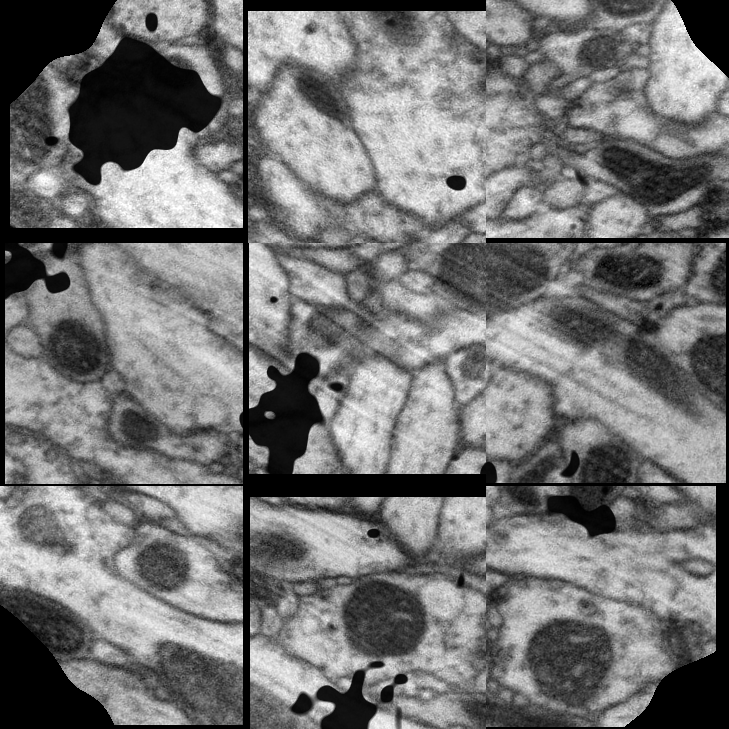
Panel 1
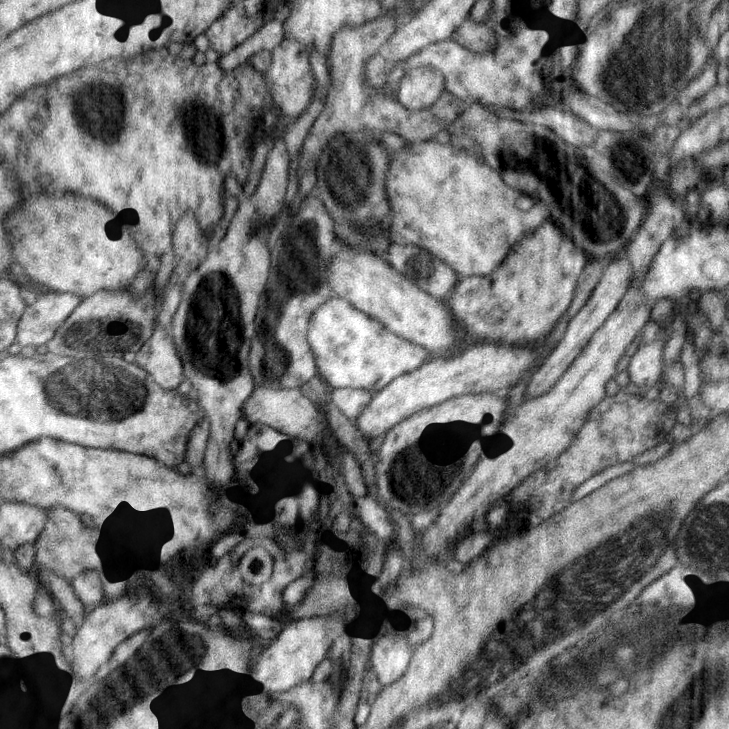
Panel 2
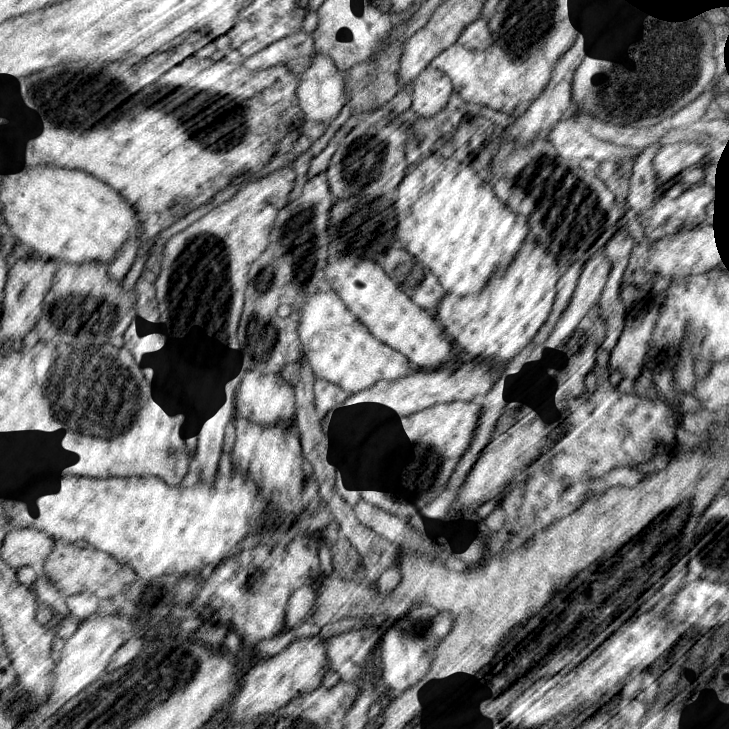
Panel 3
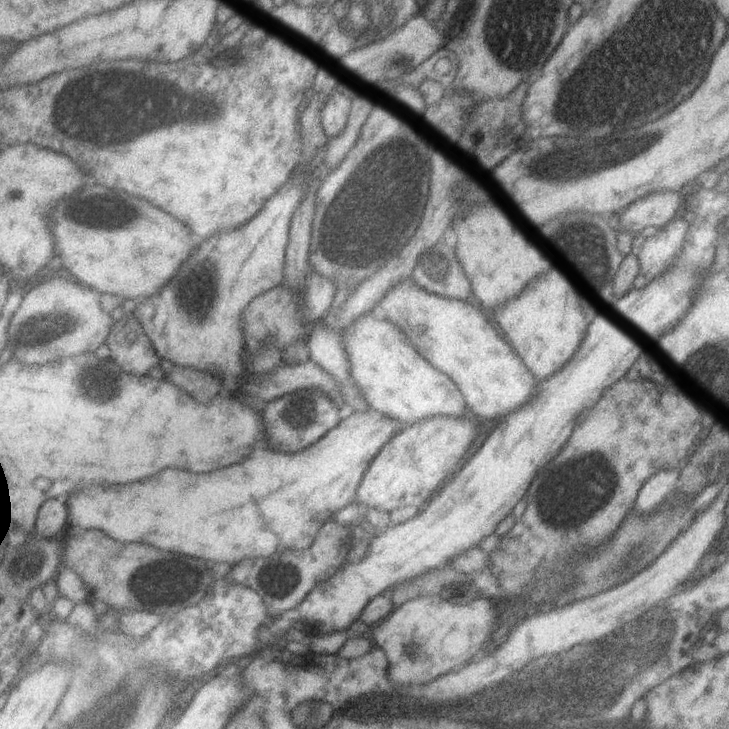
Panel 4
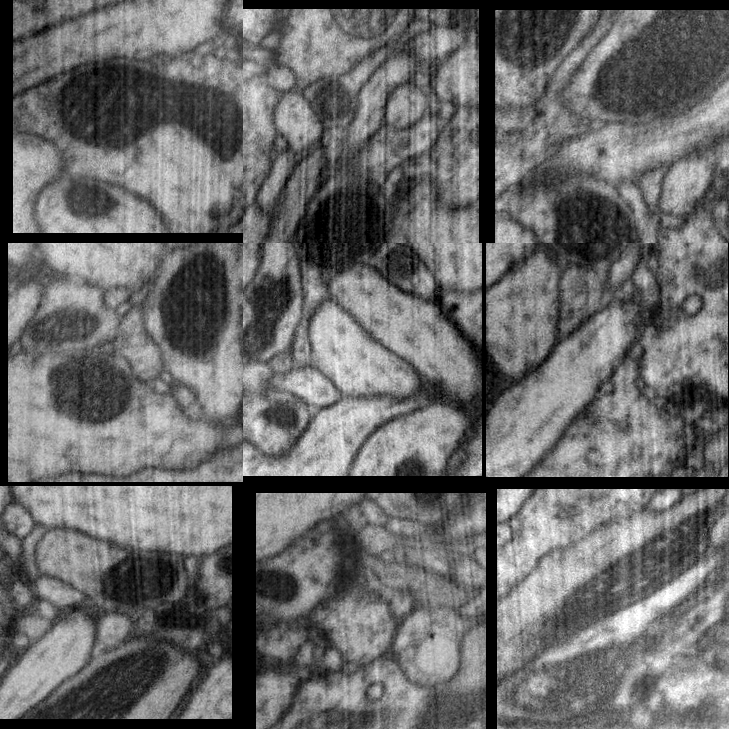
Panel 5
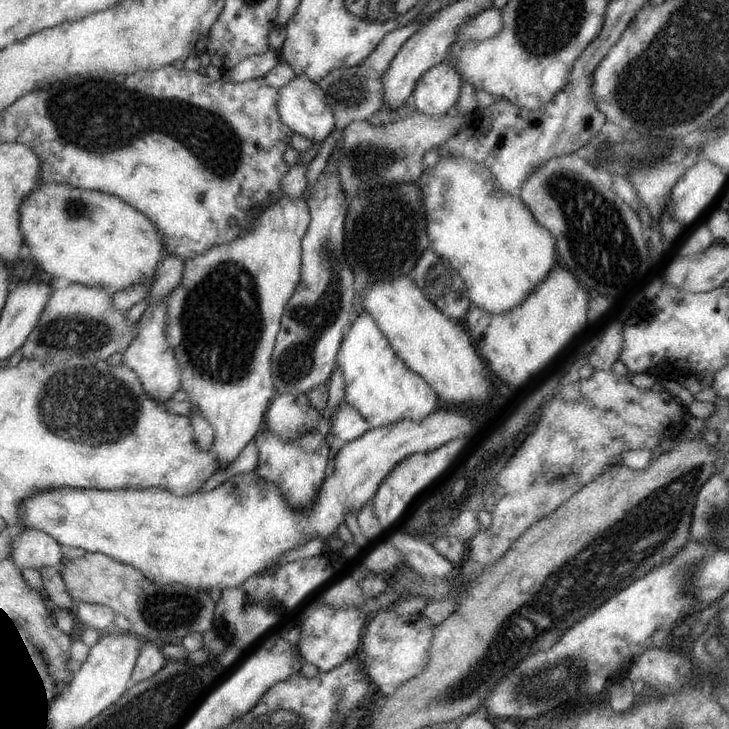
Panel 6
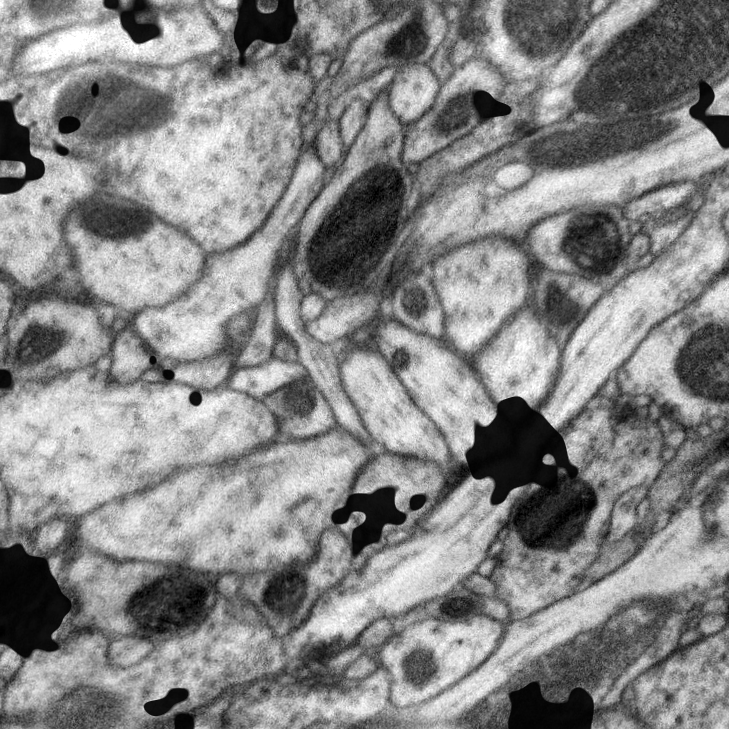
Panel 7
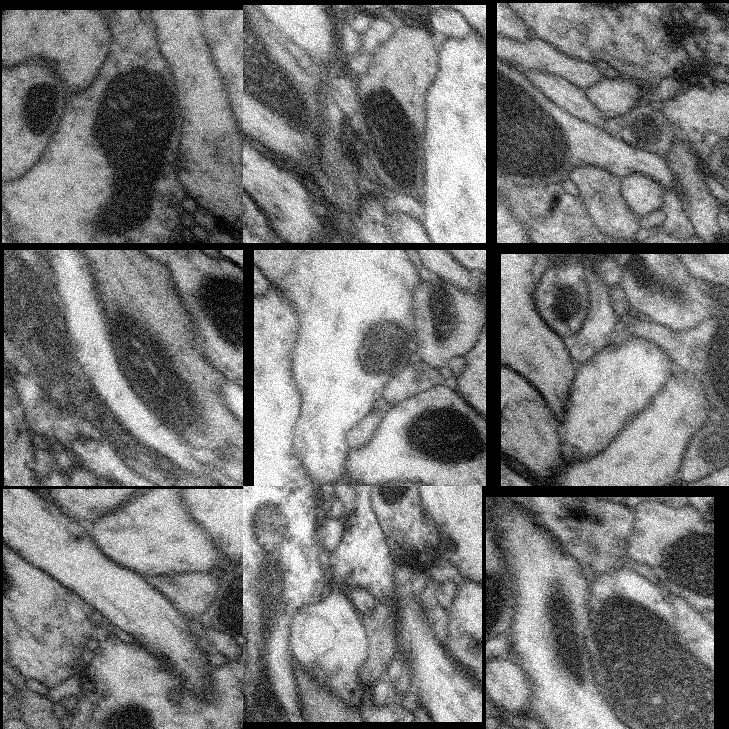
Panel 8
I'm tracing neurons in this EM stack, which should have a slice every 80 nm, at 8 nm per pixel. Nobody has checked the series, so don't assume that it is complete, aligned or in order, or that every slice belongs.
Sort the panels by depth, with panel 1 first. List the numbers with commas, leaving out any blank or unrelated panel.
1, 7, 4, 8, 5, 6, 3, 2

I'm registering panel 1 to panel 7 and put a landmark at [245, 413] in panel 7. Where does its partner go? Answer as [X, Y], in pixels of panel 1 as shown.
[266, 293]

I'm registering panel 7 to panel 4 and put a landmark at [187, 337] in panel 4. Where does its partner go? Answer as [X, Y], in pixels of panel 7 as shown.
[188, 343]

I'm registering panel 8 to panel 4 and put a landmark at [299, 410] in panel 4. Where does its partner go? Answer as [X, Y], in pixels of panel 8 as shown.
[576, 304]

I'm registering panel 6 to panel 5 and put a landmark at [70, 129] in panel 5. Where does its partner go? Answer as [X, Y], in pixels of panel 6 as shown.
[62, 139]

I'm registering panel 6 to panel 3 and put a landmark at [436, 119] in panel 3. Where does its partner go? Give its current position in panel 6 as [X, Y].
[447, 115]

